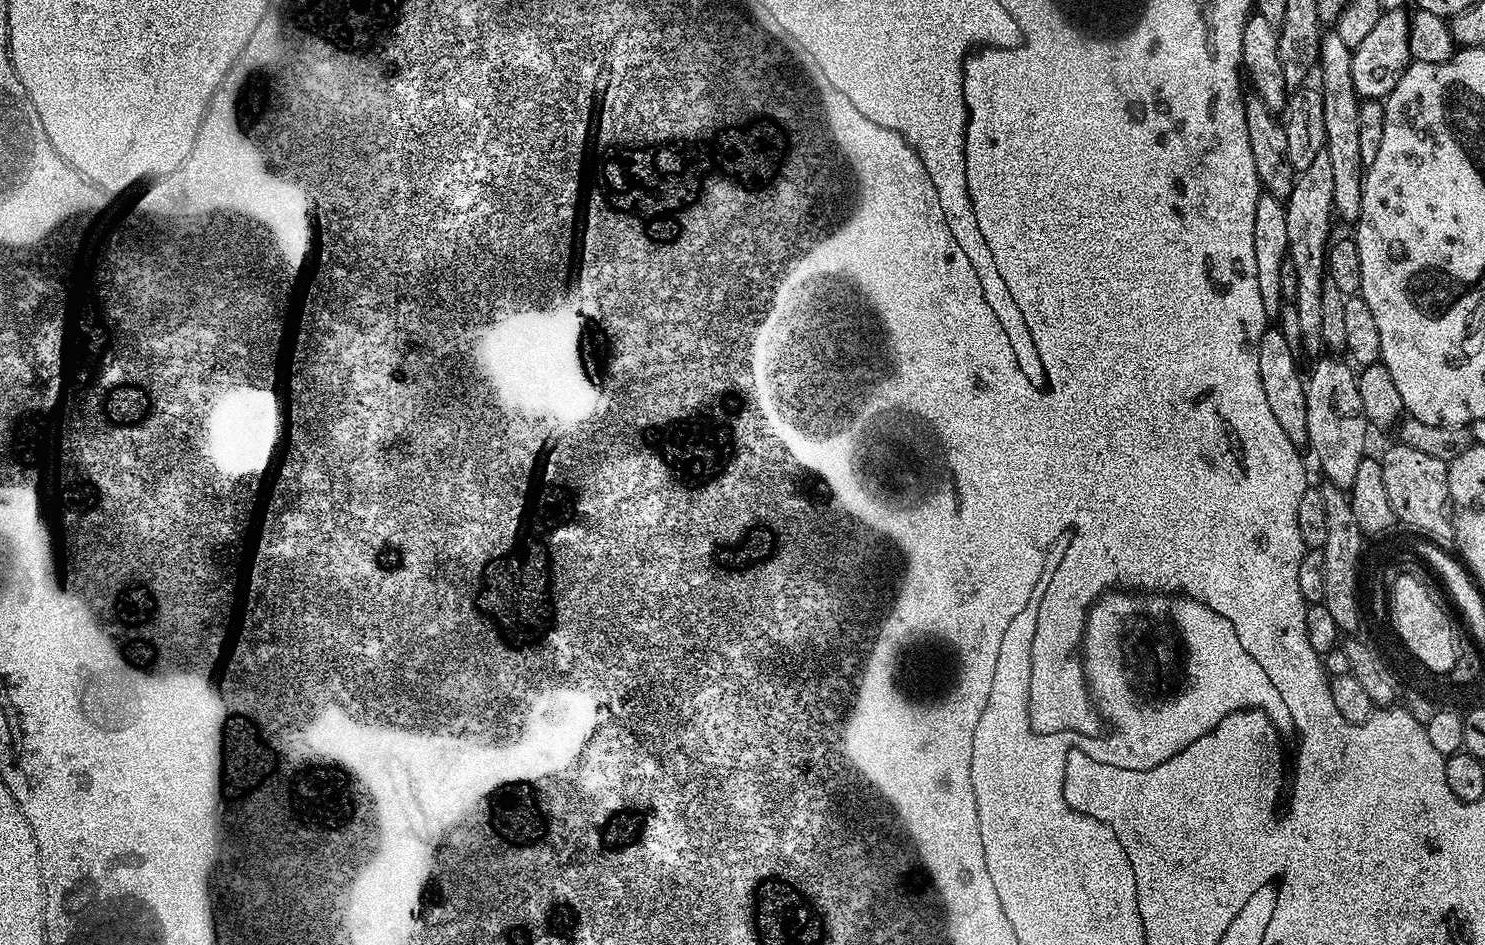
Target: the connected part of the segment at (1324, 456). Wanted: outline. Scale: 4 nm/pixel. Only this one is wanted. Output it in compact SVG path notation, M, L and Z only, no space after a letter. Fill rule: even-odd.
M1328 354L1325 360L1320 360L1312 368L1312 373L1307 373L1304 393L1306 394L1306 430L1308 431L1307 447L1312 448L1320 468L1324 471L1324 480L1343 490L1351 489L1358 462L1366 458L1364 447L1368 444L1368 432L1370 425L1362 410L1362 398L1358 398L1358 386L1356 385L1357 373L1347 363L1335 360L1335 355Z

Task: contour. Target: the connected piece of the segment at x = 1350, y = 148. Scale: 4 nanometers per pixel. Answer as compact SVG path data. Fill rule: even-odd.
M1334 30L1323 33L1320 42L1318 59L1318 87L1322 94L1322 118L1326 122L1324 135L1324 151L1330 154L1330 166L1334 173L1334 202L1332 207L1335 215L1348 223L1355 225L1362 210L1362 190L1364 189L1364 174L1366 166L1362 162L1362 154L1358 143L1358 110L1361 97L1354 90L1354 78L1350 74L1352 65L1352 49L1338 38Z

